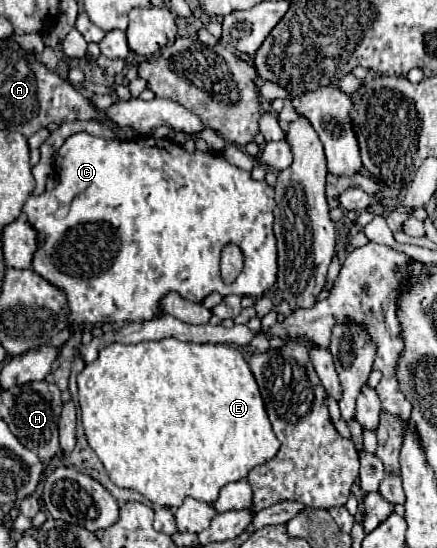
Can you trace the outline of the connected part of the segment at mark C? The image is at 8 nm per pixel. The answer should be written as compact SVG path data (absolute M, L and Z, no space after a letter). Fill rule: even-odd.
M76 132L58 150L56 174L58 174L58 186L52 190L46 190L42 196L28 198L24 204L24 214L28 216L28 224L38 232L38 242L40 242L42 252L46 252L44 254L46 260L64 274L70 274L70 276L80 274L80 278L86 282L86 306L88 308L86 306L70 308L70 318L68 318L70 332L80 332L84 326L94 326L100 322L102 324L104 322L110 322L110 324L114 324L114 322L148 322L152 318L158 318L160 302L170 292L178 292L184 300L202 304L202 300L212 292L220 292L224 296L236 294L236 296L260 298L264 292L268 292L276 286L276 238L272 234L274 188L268 186L266 180L252 180L250 172L236 168L222 154L202 152L202 150L196 150L194 154L190 154L172 140L154 140L152 136L140 136L138 140L136 138L106 140L106 138L90 136L86 132ZM226 244L236 244L244 254L244 268L232 284L222 282L222 276L220 276L220 254Z

